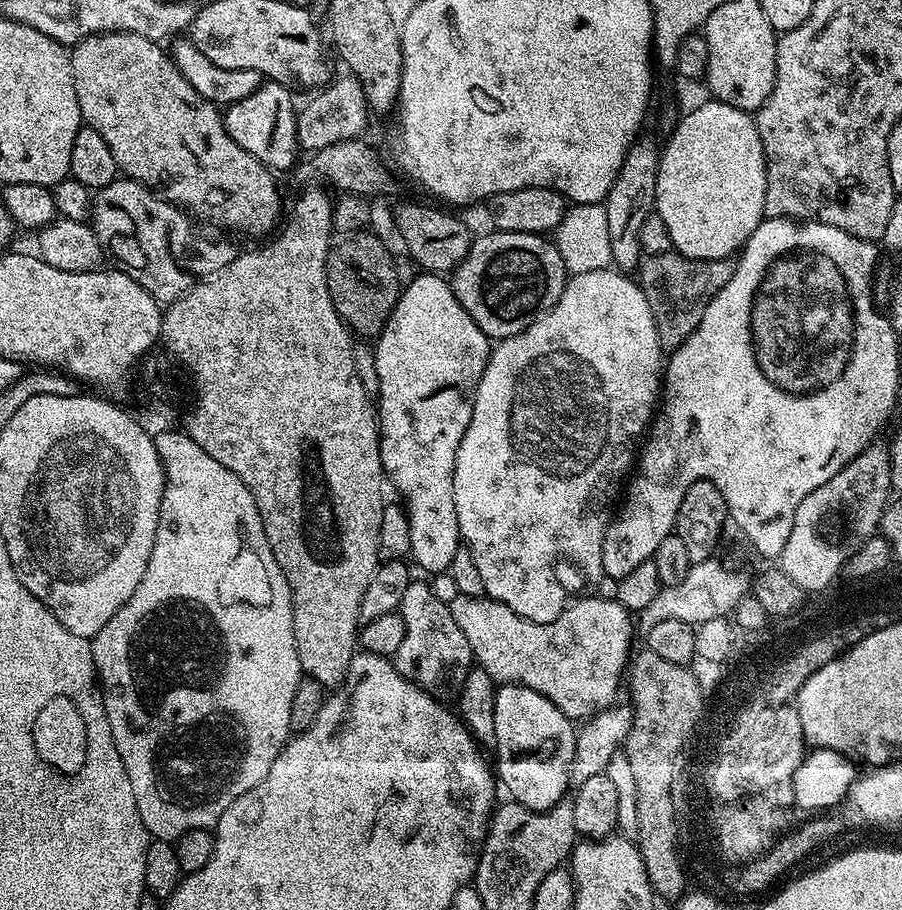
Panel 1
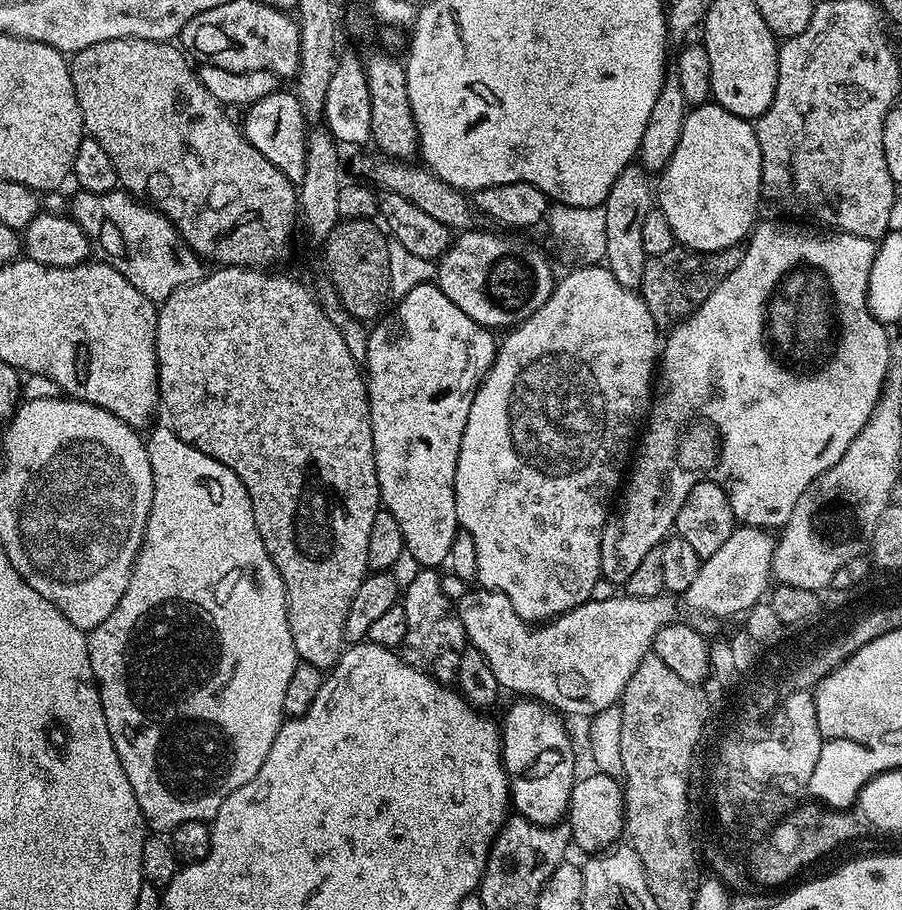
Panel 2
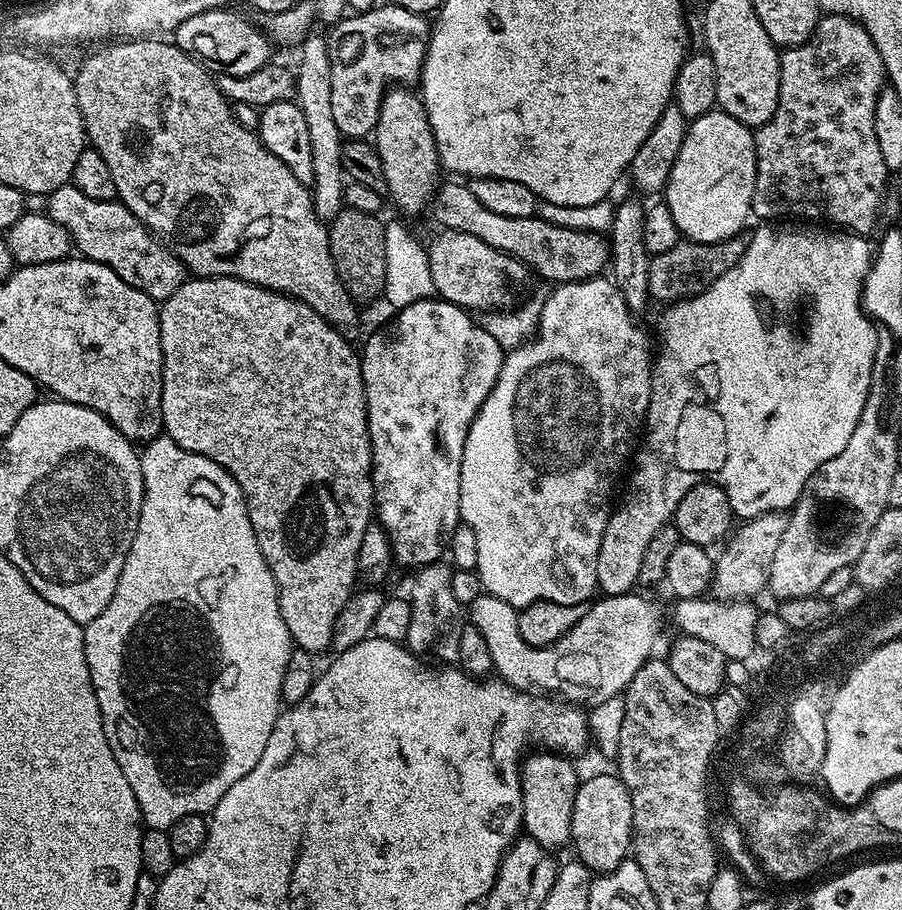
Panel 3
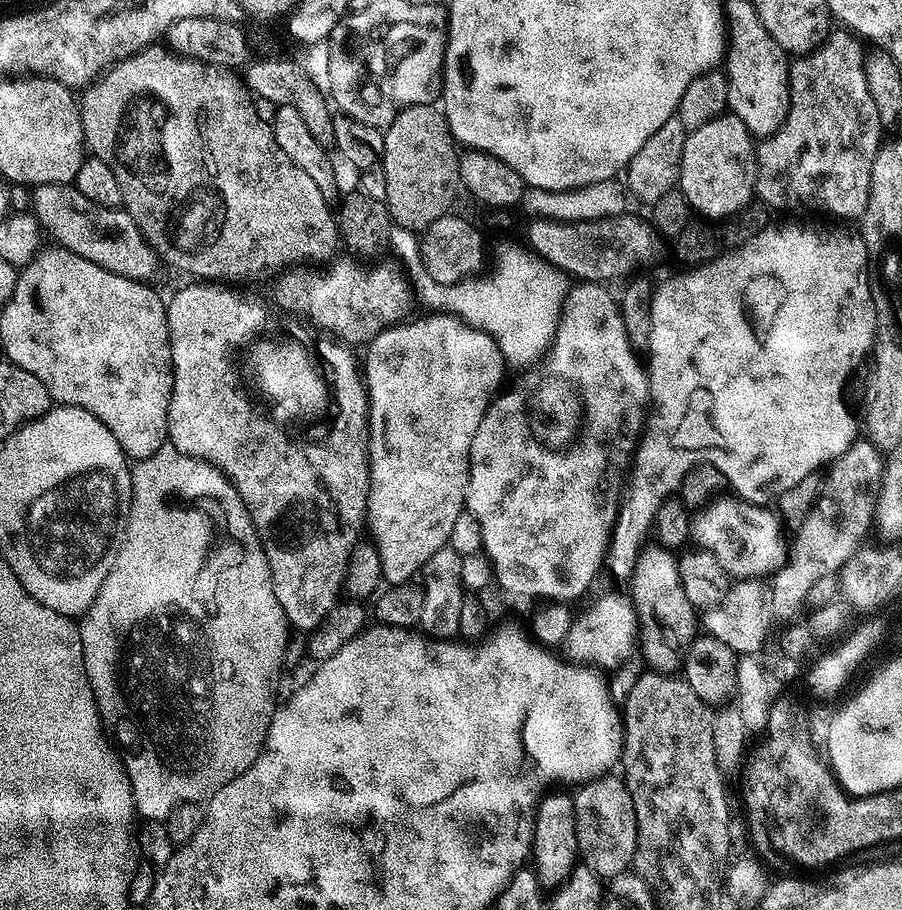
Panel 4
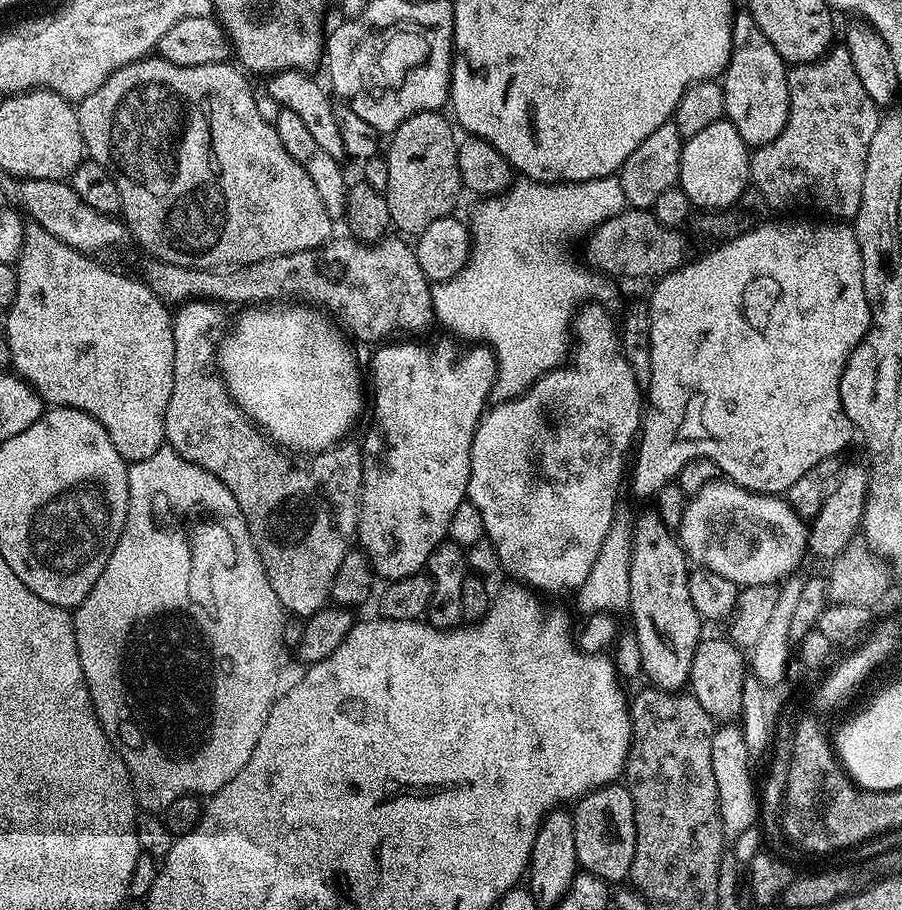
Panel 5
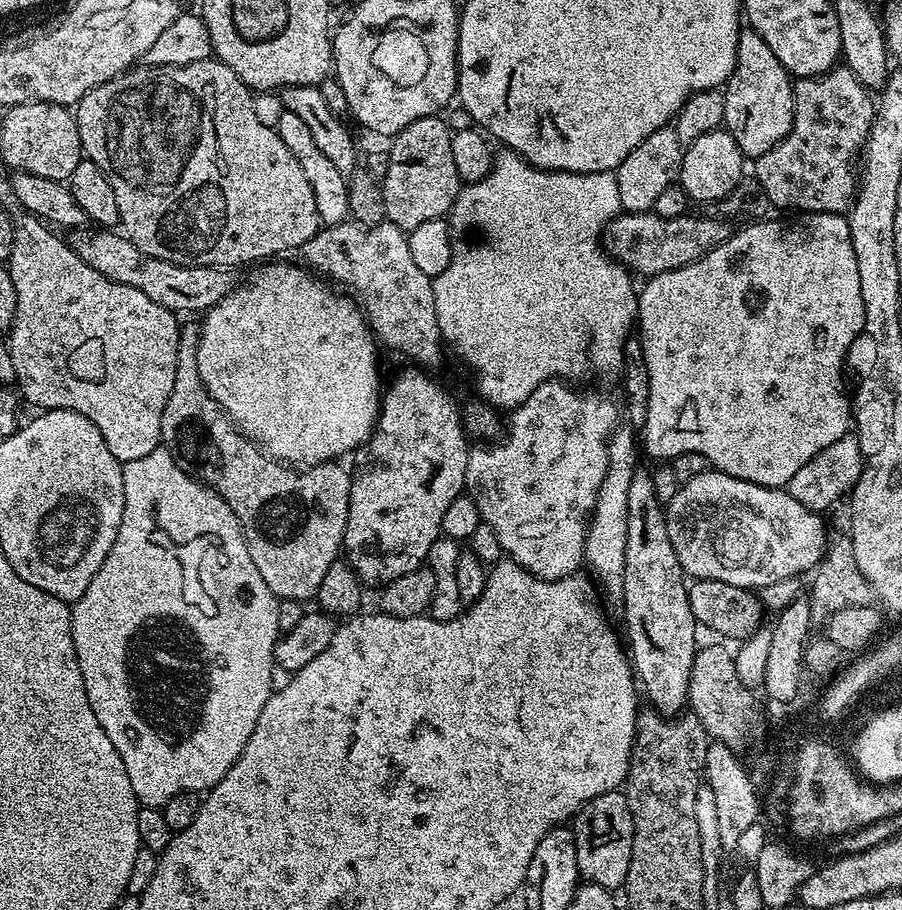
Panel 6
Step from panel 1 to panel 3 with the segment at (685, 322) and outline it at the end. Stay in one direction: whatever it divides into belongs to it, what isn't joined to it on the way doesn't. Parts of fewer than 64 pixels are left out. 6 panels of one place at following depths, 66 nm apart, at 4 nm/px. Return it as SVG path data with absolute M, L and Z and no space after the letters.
M748 228L718 243L694 243L687 238L680 239L670 250L650 258L649 297L653 301L660 300L662 304L669 304L704 292L726 270L732 269L741 260L752 241L753 231Z

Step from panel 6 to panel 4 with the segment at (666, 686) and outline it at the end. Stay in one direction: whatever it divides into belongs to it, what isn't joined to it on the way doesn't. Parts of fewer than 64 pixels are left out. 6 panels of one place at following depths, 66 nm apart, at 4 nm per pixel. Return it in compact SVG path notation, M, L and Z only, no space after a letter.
M649 543L640 549L630 585L630 601L639 620L638 648L644 651L648 663L645 665L654 672L675 673L683 665L685 652L698 632L697 613L686 598L686 590L682 590L679 559L669 549Z

